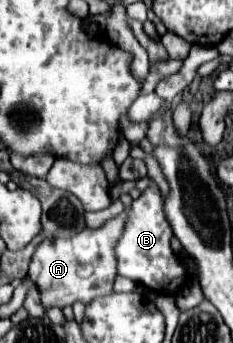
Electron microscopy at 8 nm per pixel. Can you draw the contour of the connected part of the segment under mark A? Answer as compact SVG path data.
M111 219L99 229L85 229L77 233L73 239L49 239L37 247L29 267L29 277L39 287L45 311L51 307L71 307L77 301L89 305L95 297L113 293L113 281L117 277L115 245L121 233L123 231L113 231Z

